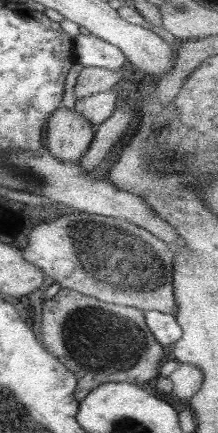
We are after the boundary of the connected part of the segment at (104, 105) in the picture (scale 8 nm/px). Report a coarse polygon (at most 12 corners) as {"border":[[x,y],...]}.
{"border":[[116,91],[88,94],[73,110],[96,128],[115,108]]}

